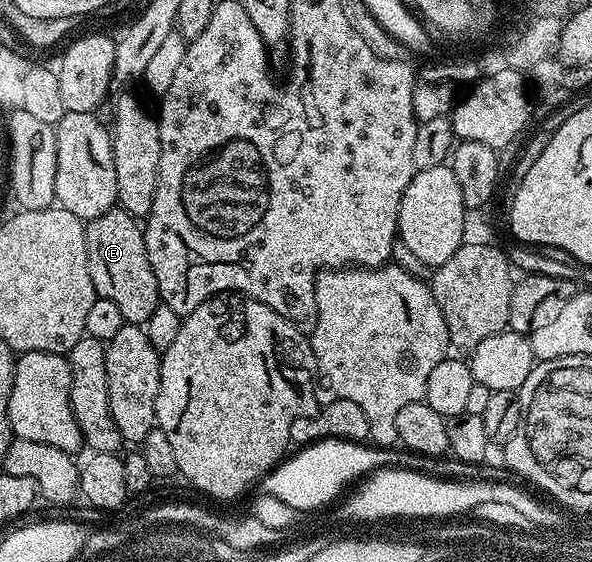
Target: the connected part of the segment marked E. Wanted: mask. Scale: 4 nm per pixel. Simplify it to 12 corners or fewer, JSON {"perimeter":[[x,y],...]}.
{"perimeter":[[140,219],[86,223],[96,295],[143,326],[161,305]]}

